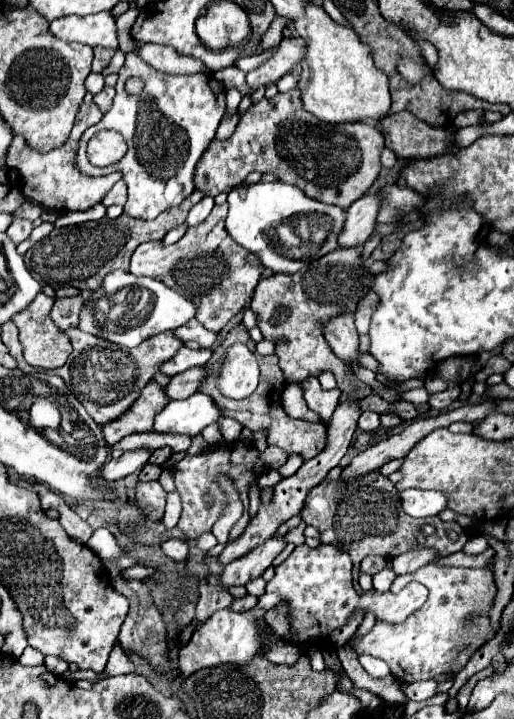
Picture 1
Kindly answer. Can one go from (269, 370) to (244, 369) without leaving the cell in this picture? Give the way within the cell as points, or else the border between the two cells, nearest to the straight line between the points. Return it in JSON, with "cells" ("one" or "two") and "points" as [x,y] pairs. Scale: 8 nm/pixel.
{"cells":"two","points":[[248,397],[250,396],[250,394],[254,393],[254,390],[258,388],[258,384],[260,383],[260,366],[258,364],[255,352]]}

